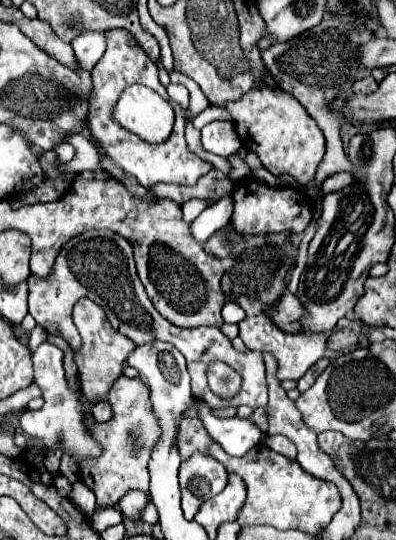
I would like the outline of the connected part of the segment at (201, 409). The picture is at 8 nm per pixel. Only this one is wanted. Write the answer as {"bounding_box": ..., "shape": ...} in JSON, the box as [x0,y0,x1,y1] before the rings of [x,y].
{"bounding_box":[195,400,263,456],"shape":[[[195,400],[195,408],[207,434],[231,456],[247,454],[247,450],[251,450],[263,436],[263,432],[251,420],[217,418],[213,410],[201,400]]]}

